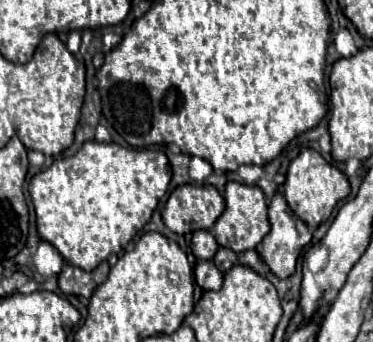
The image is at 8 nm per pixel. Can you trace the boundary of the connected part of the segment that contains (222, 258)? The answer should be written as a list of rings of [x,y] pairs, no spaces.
[[[220,248],[220,250],[216,252],[216,256],[214,256],[214,264],[216,264],[216,268],[218,268],[220,272],[228,272],[236,262],[238,262],[238,258],[236,258],[236,252],[234,252],[234,250],[224,250],[224,248]]]

